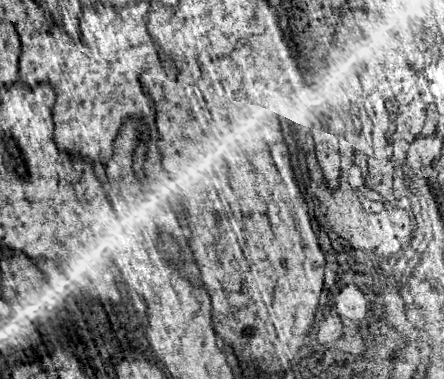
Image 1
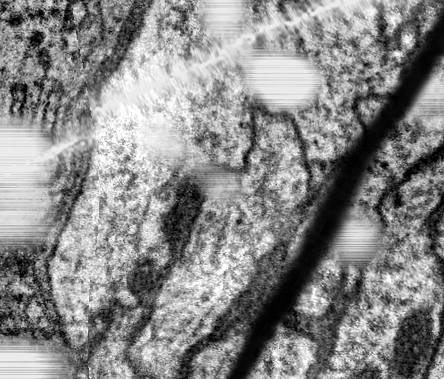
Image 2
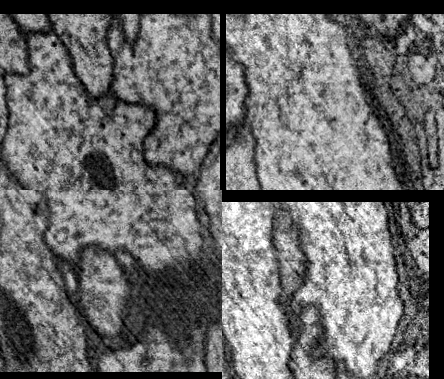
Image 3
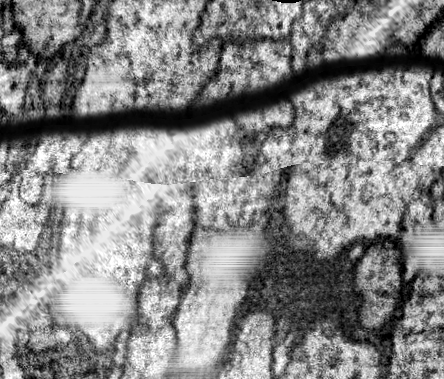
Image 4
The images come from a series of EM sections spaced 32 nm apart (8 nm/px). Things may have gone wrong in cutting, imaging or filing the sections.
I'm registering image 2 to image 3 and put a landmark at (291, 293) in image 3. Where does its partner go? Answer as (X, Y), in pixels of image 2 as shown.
(172, 251)

